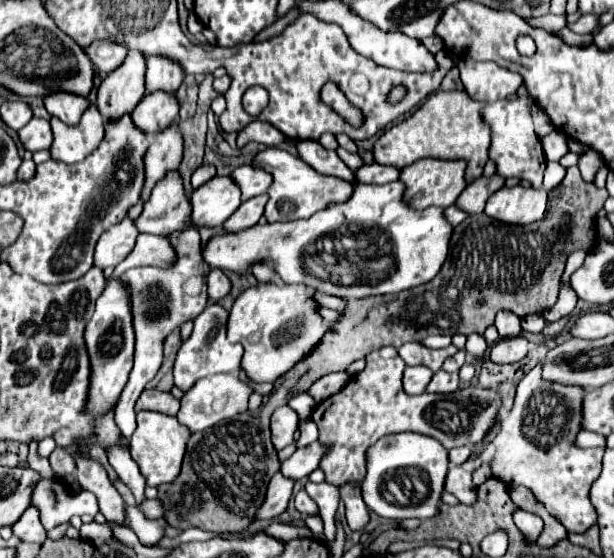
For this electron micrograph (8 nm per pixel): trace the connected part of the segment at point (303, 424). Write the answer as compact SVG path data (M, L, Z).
M311 419L299 421L299 431L301 431L301 437L297 441L297 447L307 447L309 443L319 439L319 429L317 429L315 421L311 421Z

